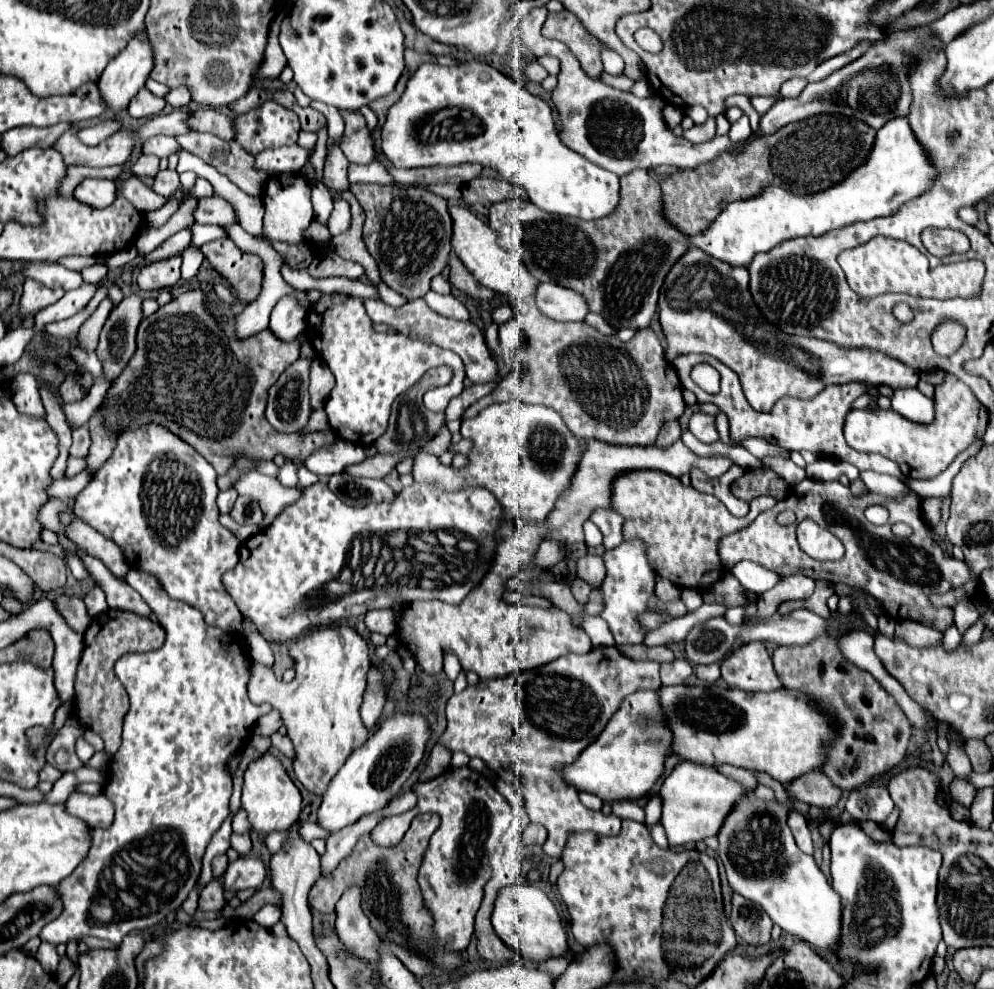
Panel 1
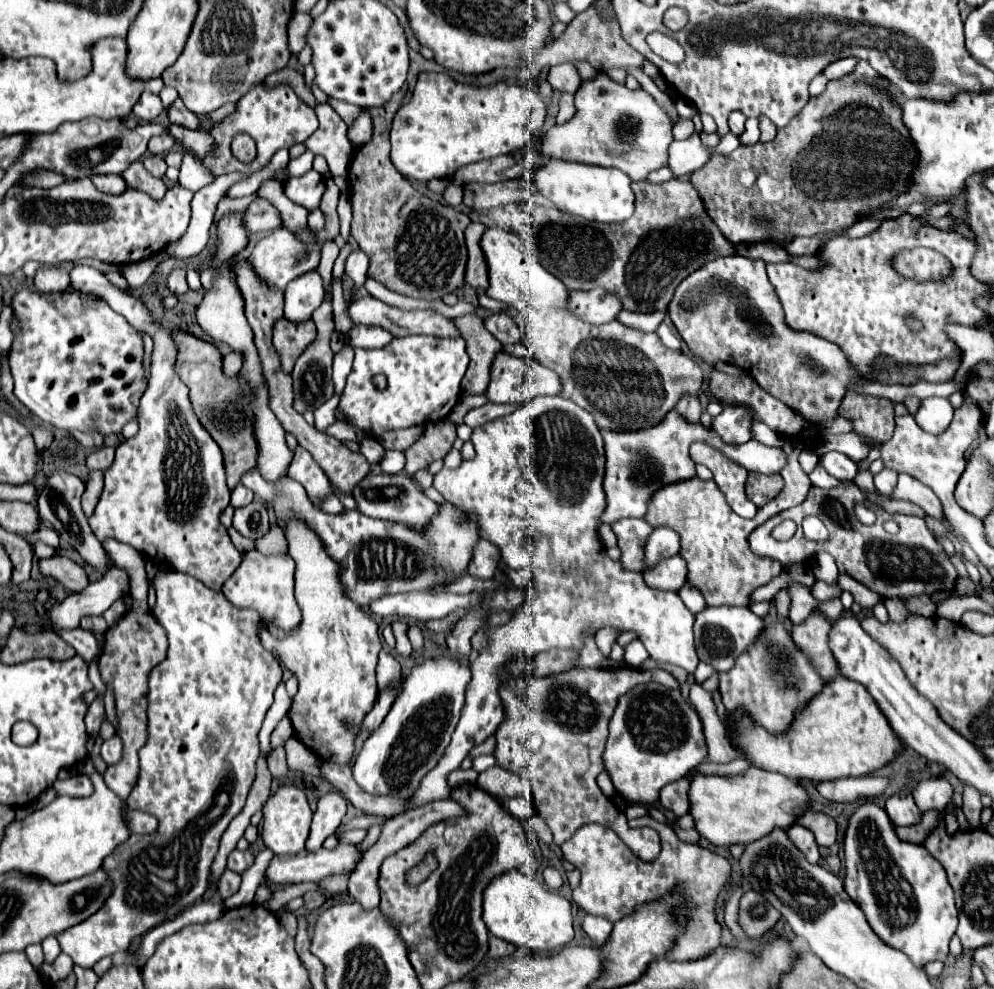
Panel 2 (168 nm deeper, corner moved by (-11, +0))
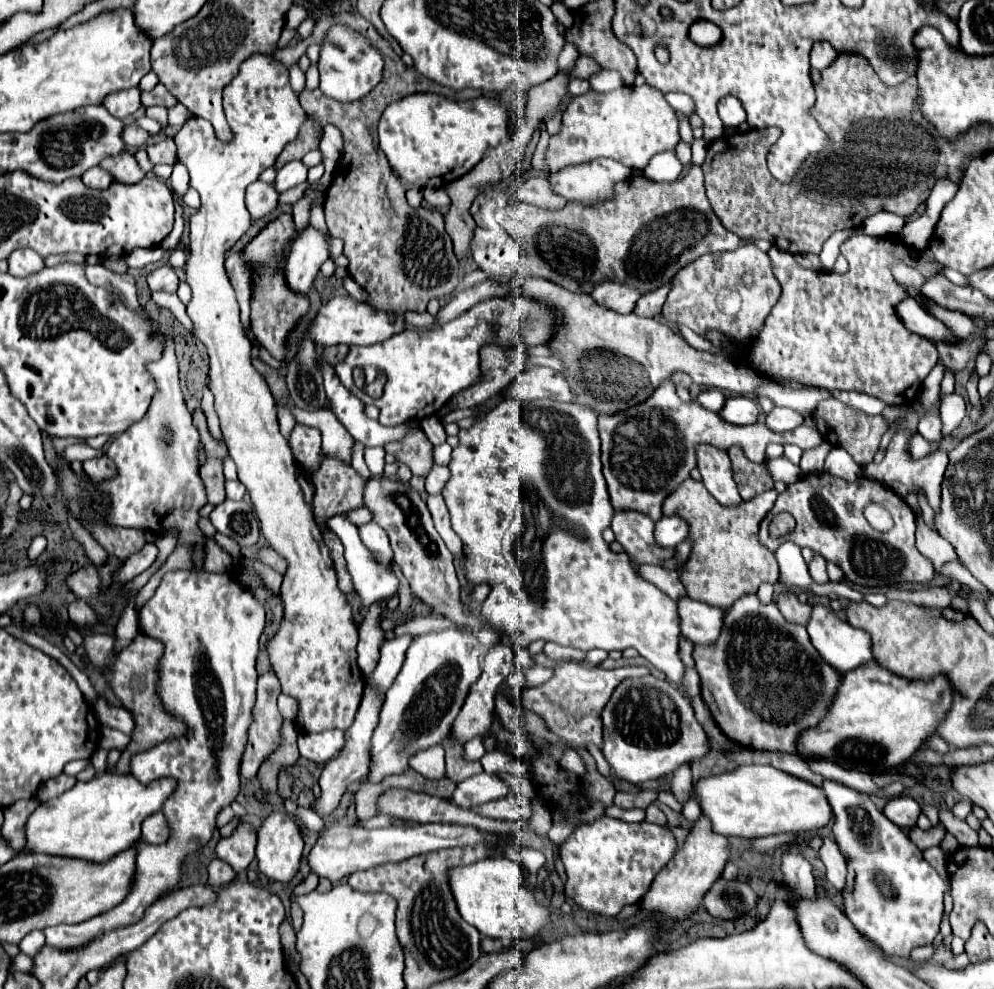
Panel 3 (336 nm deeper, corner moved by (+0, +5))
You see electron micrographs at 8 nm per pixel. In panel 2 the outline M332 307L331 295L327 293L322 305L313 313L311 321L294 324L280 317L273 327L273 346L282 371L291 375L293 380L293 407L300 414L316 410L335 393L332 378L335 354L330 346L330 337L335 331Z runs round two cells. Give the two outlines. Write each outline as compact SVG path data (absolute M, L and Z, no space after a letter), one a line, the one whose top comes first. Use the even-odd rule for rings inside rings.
M327 293L324 302L313 313L311 321L314 321L317 329L317 337L312 344L298 358L291 372L293 380L293 407L296 412L304 414L307 410L316 410L321 403L329 400L335 393L333 387L333 359L334 352L330 346L330 337L334 334L334 319L332 314L332 301L330 293Z
M280 317L273 327L273 346L284 374L291 375L298 358L317 337L314 321L294 324Z

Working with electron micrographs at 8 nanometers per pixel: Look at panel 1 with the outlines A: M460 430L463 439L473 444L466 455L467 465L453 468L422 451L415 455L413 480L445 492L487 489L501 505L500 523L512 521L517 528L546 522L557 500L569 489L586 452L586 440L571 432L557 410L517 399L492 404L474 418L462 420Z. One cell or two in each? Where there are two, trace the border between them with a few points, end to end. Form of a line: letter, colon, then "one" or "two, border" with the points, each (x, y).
A: one

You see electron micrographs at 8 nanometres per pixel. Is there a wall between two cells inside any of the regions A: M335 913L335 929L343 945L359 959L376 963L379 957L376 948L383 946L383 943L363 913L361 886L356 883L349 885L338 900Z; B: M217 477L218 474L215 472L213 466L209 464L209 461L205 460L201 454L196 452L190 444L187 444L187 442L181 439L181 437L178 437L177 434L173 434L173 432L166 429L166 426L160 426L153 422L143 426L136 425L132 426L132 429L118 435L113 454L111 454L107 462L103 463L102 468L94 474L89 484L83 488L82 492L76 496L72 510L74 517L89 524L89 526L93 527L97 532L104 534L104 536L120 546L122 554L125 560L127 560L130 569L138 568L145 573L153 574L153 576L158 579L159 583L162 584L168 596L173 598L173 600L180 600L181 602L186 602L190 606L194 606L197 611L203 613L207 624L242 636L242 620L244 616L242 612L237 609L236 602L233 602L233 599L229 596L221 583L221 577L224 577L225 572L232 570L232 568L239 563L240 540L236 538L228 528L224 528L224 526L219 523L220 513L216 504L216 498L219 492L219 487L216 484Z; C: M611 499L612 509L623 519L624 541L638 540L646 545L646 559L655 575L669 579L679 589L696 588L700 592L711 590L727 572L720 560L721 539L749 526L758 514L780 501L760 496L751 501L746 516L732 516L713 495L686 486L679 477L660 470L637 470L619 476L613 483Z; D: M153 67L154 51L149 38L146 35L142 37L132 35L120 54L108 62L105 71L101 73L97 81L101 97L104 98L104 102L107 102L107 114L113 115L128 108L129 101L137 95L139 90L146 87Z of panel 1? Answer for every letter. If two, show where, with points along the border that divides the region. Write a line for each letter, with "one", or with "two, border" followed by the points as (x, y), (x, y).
A: one
B: one
C: one
D: one

